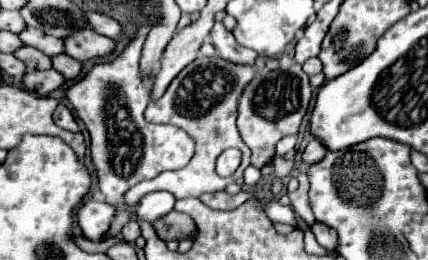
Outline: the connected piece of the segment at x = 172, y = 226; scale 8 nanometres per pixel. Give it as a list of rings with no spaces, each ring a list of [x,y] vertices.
[[[171,211],[169,215],[157,219],[155,223],[155,231],[163,241],[179,241],[179,239],[189,239],[197,233],[197,225],[195,221],[179,211]]]

